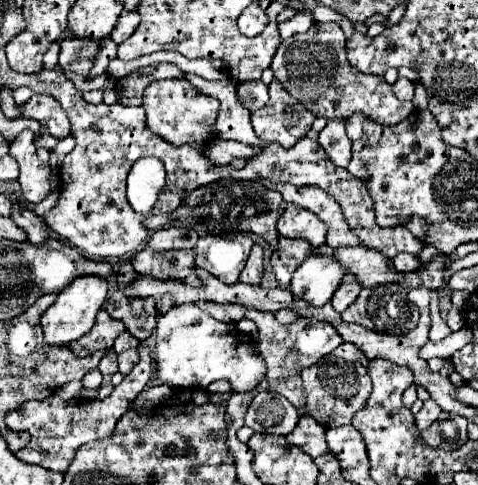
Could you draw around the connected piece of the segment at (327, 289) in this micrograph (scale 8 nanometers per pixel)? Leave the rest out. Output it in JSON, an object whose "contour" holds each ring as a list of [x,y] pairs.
{"contour":[[[311,255],[293,273],[291,291],[309,305],[325,305],[331,301],[337,285],[341,285],[347,271],[335,257]]]}

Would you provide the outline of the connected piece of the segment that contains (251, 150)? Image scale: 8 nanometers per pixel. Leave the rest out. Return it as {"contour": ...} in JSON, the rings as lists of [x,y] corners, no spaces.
{"contour":[[[219,139],[213,149],[207,153],[209,161],[213,161],[215,165],[229,165],[231,159],[241,157],[241,159],[251,159],[255,157],[255,153],[263,151],[263,145],[243,145],[239,141],[223,141]]]}

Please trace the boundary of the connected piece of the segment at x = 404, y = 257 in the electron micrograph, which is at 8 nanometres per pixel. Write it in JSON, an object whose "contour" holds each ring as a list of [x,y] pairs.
{"contour":[[[397,253],[393,257],[393,265],[397,271],[415,271],[421,265],[421,261],[409,253]]]}

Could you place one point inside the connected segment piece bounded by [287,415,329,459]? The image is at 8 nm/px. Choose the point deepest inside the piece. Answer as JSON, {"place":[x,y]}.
{"place":[310,436]}

